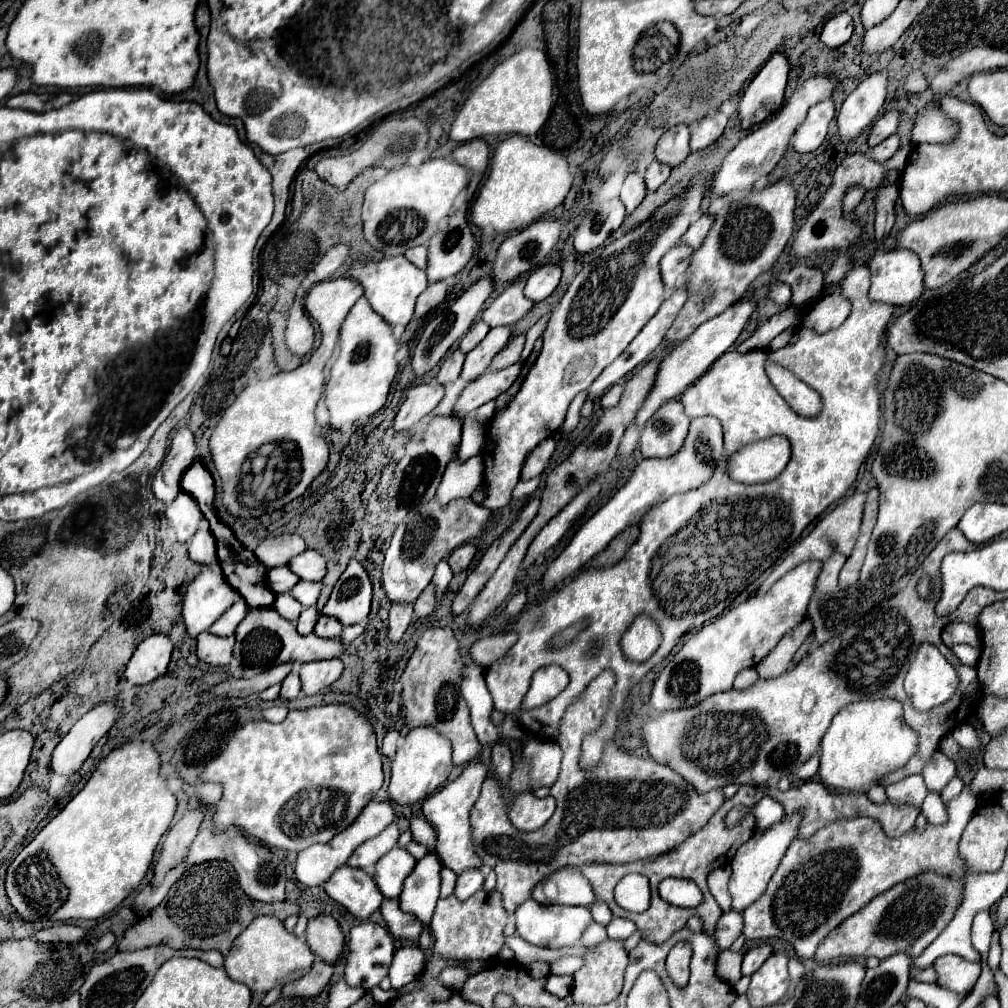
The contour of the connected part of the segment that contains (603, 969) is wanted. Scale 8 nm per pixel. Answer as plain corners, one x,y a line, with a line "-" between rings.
607,939
594,946
590,954
584,956
584,966
574,974
574,990
572,990
572,1000
576,1004
586,1004
586,1006
598,1006
598,1004
608,1004
616,1000
616,996
622,990
622,980
624,980
624,970
628,964
628,954
624,950
621,940

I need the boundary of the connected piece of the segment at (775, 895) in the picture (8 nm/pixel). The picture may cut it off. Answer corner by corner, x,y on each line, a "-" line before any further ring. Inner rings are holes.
966,786
962,790
962,794
958,798
954,798
952,802
948,802
946,806
948,806
948,822
944,826
928,824
924,832
912,830
900,838
884,836
880,824
872,818
856,818
856,820
848,820
848,822
830,824
808,840
798,840
798,838
792,840
784,858
780,860
778,870
774,872
774,876
770,880
768,890
752,906
746,908
744,936
752,938
752,940
782,938
794,946
796,956
800,960
806,960
806,958
814,956
818,944
828,936
828,932
832,932
840,922
844,922
844,918
858,912
874,896
886,892
888,888
892,888
900,882
906,882
912,876
918,876
926,870
936,872
940,876
954,878
954,880
962,880
964,864
958,854
958,840
960,840
966,824
970,822
972,814
978,808
978,798
976,796
972,798
970,786

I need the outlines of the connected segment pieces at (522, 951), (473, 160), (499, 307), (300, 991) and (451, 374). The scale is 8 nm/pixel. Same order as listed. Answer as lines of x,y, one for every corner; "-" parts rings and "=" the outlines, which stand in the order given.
518,934
506,938
506,946
510,946
522,966
530,966
532,962
542,961
551,963
560,958
560,949
548,949
532,946
522,940
=
476,138
476,140
464,142
462,146
458,146
452,152
452,158
470,170
484,172
488,168
488,162
490,162
490,150
482,138
=
524,276
514,280
484,312
482,320
490,326
514,326
534,304
524,296
=
316,960
312,970
304,978
300,978
292,984
286,984
282,988
282,996
288,996
288,998
316,998
326,988
326,984
330,982
332,972
334,972
334,968
330,964
324,964
322,960
=
454,350
446,360
444,364
440,366
440,372
436,376
436,380
440,384
448,384
448,382
456,382
456,378
460,376
462,372
462,364
464,364
464,354
460,350

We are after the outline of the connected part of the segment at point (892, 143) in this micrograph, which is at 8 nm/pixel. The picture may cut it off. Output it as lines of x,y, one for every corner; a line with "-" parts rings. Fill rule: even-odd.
892,134
884,142
880,142
876,148
870,148
868,156
876,162
886,162
888,158
892,158
892,154
898,150
898,146
900,146
900,136

